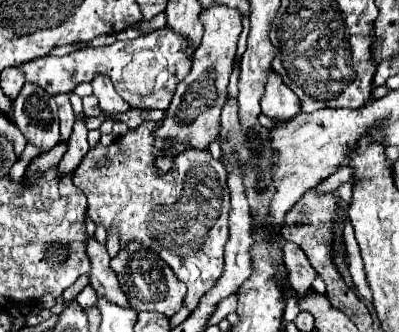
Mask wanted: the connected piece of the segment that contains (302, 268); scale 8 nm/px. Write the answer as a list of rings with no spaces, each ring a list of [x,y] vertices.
[[[290,241],[284,243],[284,263],[288,267],[290,287],[294,287],[294,291],[298,291],[298,295],[306,295],[306,291],[312,291],[312,281],[316,279],[318,273],[306,259],[304,251]]]

